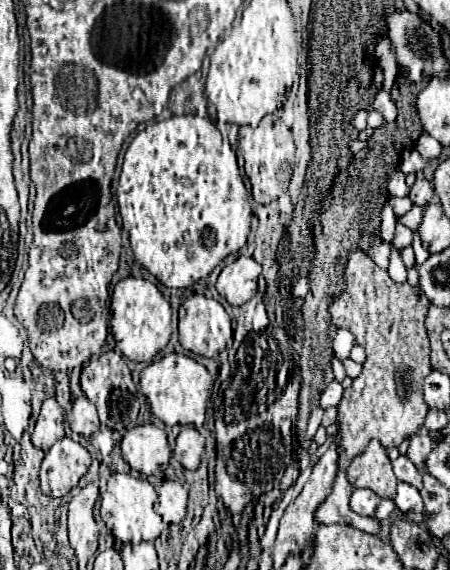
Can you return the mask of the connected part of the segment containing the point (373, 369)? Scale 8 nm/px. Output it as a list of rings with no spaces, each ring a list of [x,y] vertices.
[[[355,250],[355,252],[349,256],[349,264],[347,264],[347,270],[345,270],[345,278],[347,278],[347,290],[345,290],[339,298],[335,298],[335,302],[333,302],[331,308],[329,308],[331,320],[333,320],[333,324],[335,324],[337,328],[347,328],[347,330],[355,336],[355,342],[357,342],[357,344],[365,350],[365,354],[367,354],[367,358],[365,358],[365,362],[363,362],[363,372],[353,380],[351,388],[347,388],[347,390],[343,392],[343,398],[341,398],[341,402],[339,402],[339,406],[337,406],[337,410],[339,410],[339,416],[337,416],[337,418],[339,418],[339,426],[341,426],[341,442],[339,442],[339,446],[341,446],[341,450],[343,450],[345,458],[351,460],[351,458],[359,456],[361,452],[365,452],[369,440],[377,438],[377,440],[381,440],[381,444],[383,444],[385,448],[399,446],[405,438],[411,438],[411,436],[421,428],[421,424],[425,422],[425,414],[427,414],[429,406],[427,406],[425,400],[423,400],[423,380],[425,380],[425,376],[433,370],[433,368],[431,368],[431,362],[429,362],[429,338],[427,338],[427,330],[425,330],[425,316],[427,316],[427,308],[429,308],[431,302],[429,302],[429,298],[425,298],[425,294],[421,294],[421,288],[419,288],[419,286],[411,288],[407,282],[405,282],[405,284],[395,284],[395,282],[389,278],[389,274],[387,274],[385,270],[381,270],[381,268],[379,268],[365,252],[361,252],[361,250]]]

